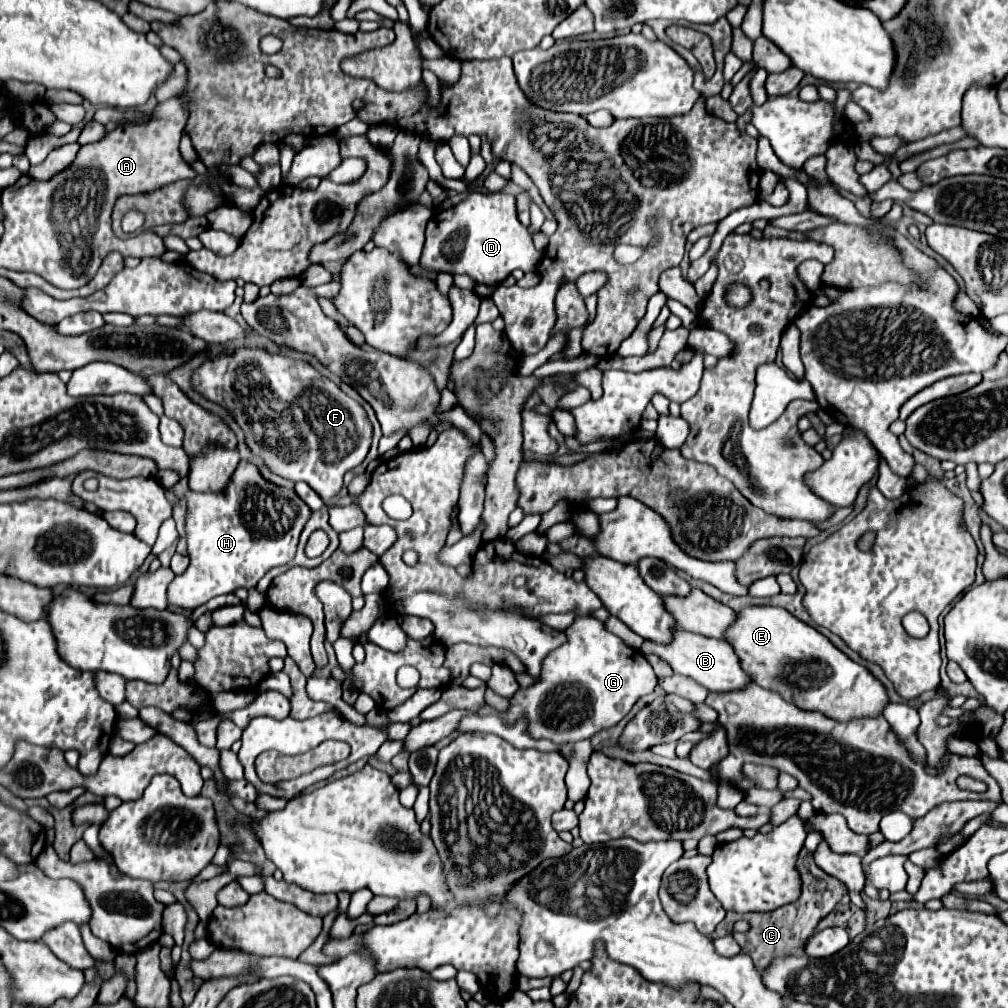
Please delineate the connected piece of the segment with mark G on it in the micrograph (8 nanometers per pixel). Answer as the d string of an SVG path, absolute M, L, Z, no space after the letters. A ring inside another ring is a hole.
M591 615L575 617L563 633L567 641L543 659L537 681L519 689L519 693L511 697L505 713L491 707L479 709L479 713L473 715L497 715L507 725L525 717L529 737L563 745L589 739L595 733L617 725L639 697L655 689L655 673L643 653L627 647L619 637L609 633L599 619Z

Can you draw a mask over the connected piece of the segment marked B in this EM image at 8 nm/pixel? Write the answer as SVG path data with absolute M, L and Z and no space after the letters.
M675 627L675 637L673 637L671 643L659 645L659 643L653 643L653 641L645 639L641 651L659 655L663 661L667 661L671 665L671 669L675 673L691 677L695 683L707 687L709 691L717 691L717 693L735 691L735 689L741 689L743 685L751 683L747 673L741 669L733 647L729 643L723 643L721 639L711 639L711 637L697 635L697 633L687 633L679 627Z

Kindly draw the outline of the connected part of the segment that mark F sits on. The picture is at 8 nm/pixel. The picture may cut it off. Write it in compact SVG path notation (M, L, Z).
M241 347L233 355L221 353L219 357L201 363L201 367L191 375L191 387L207 401L221 405L235 417L237 425L245 433L247 447L259 459L263 459L271 473L293 483L305 481L315 493L319 493L323 501L337 497L343 475L349 469L361 465L369 453L373 427L365 409L347 393L343 393L337 383L321 375L311 363L303 359L275 355L263 347Z

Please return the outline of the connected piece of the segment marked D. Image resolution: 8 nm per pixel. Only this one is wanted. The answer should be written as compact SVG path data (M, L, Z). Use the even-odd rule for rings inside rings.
M471 193L461 203L439 211L427 225L421 265L431 271L467 273L475 283L501 285L515 269L537 271L543 253L533 247L527 227L517 219L515 197L505 193Z

